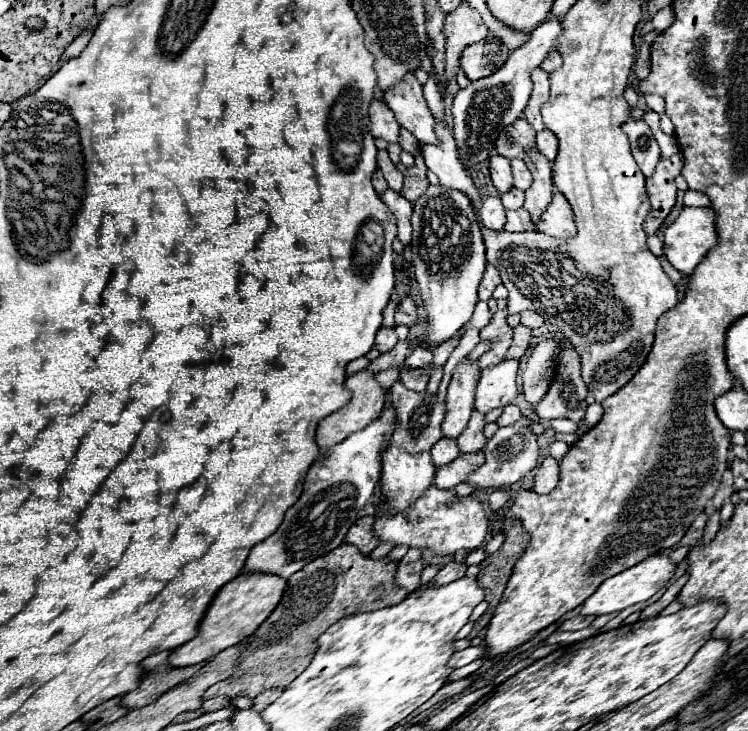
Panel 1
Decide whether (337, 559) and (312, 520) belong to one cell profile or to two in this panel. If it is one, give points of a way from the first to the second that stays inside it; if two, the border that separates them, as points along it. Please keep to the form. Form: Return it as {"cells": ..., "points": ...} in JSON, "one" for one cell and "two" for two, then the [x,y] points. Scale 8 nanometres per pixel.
{"cells":"two","points":[[287,579],[296,572],[299,572],[304,566],[307,566],[312,560],[328,554],[328,552],[338,548],[340,544],[345,543]]}

